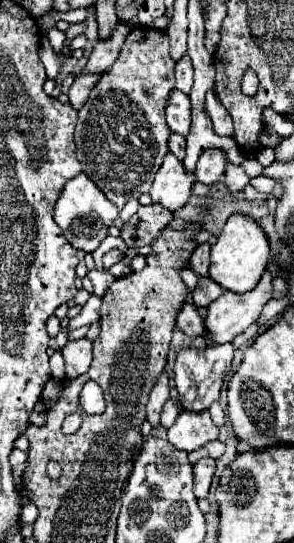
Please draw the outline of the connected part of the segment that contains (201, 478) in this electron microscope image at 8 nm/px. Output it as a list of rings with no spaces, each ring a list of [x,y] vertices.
[[[203,458],[193,466],[195,472],[195,494],[197,498],[207,498],[209,488],[215,476],[215,460],[213,458]]]

